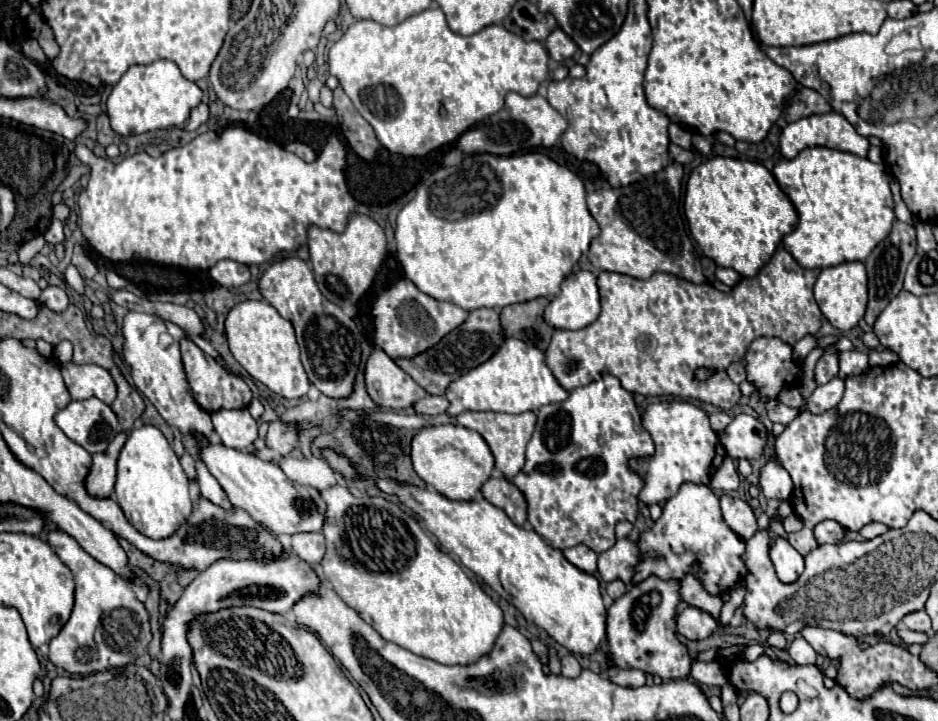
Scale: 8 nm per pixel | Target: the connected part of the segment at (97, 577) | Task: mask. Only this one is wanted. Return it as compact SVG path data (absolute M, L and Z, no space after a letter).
M54 531L50 533L48 543L62 563L72 571L76 581L74 611L62 631L50 641L50 661L56 667L78 675L90 675L132 663L134 657L142 655L152 641L148 611L144 605L136 601L122 577L88 555L68 533Z

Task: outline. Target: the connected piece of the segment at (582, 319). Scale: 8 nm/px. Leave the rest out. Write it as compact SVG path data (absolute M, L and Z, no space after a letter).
M592 271L570 273L562 291L550 301L544 319L554 329L584 329L600 315L600 295Z

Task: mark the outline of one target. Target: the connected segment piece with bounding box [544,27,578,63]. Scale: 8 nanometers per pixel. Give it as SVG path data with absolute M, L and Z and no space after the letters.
M554 29L550 35L548 35L548 39L544 41L544 45L546 45L546 51L548 51L548 55L550 55L550 59L554 59L554 61L564 61L564 59L570 59L574 53L576 53L576 45L566 37L566 33L562 31L562 29Z

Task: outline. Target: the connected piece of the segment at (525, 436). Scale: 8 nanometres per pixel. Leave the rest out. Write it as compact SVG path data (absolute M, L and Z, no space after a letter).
M486 411L486 413L460 413L456 417L456 423L460 423L462 427L468 427L468 429L474 429L478 431L484 441L488 443L492 455L494 455L494 461L496 461L496 469L512 479L522 467L524 467L524 455L526 455L526 445L528 445L528 439L532 437L532 431L534 431L534 425L536 425L536 415L534 413L520 413L520 415L508 415L508 413L492 413L492 411Z

